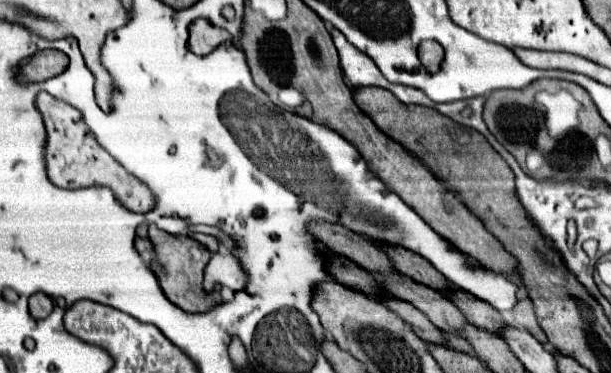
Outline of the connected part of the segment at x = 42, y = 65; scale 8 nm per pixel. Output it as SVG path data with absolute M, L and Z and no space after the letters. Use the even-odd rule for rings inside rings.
M37 51L23 67L17 71L17 81L21 83L39 83L43 79L55 77L65 71L69 59L59 51Z

